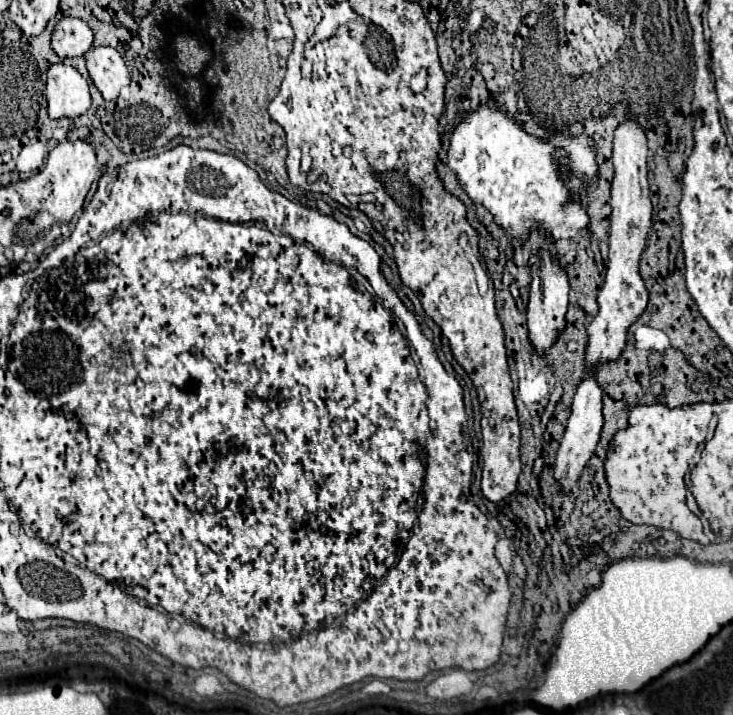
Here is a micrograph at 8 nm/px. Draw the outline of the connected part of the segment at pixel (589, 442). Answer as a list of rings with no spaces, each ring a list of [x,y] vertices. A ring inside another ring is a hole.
[[[593,372],[587,380],[583,380],[575,392],[573,398],[573,406],[571,406],[571,416],[567,422],[567,430],[565,436],[561,440],[557,458],[555,458],[555,480],[561,484],[561,488],[565,492],[573,492],[577,488],[577,480],[585,468],[585,464],[589,462],[589,458],[593,456],[597,442],[599,442],[599,434],[601,434],[601,426],[603,426],[603,414],[601,414],[601,390],[593,378]]]

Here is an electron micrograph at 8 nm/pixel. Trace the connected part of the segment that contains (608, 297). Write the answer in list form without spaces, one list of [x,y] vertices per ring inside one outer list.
[[[627,120],[615,130],[613,142],[613,180],[611,180],[611,242],[609,242],[609,268],[605,284],[599,292],[599,314],[589,326],[587,364],[599,360],[615,360],[627,346],[627,328],[639,318],[647,306],[647,288],[639,274],[639,256],[647,242],[651,228],[651,192],[647,168],[647,138],[637,122]]]

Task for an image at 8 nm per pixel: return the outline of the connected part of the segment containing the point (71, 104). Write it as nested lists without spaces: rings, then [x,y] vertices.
[[[53,64],[47,72],[45,84],[47,114],[53,120],[77,118],[91,106],[87,80],[67,64]]]

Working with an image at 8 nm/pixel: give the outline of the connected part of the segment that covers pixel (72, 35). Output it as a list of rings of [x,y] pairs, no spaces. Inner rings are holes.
[[[79,18],[59,20],[51,36],[51,48],[61,60],[83,56],[91,48],[91,44],[93,44],[93,32]]]

